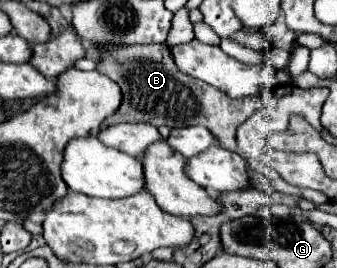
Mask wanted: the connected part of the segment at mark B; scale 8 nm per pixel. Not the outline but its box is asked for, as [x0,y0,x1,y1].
[99,44,263,152]

